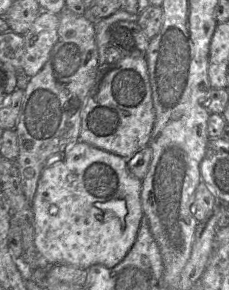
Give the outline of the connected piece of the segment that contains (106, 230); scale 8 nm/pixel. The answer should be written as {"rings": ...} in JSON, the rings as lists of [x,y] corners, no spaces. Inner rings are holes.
{"rings":[[[81,140],[76,141],[64,150],[61,155],[51,160],[50,164],[43,169],[38,180],[36,193],[31,203],[34,213],[35,246],[37,250],[49,263],[49,266],[67,264],[81,269],[88,269],[92,265],[101,264],[108,268],[114,267],[126,256],[136,240],[141,219],[144,215],[141,205],[141,188],[142,180],[134,177],[130,173],[127,165],[127,159],[97,148]]]}

